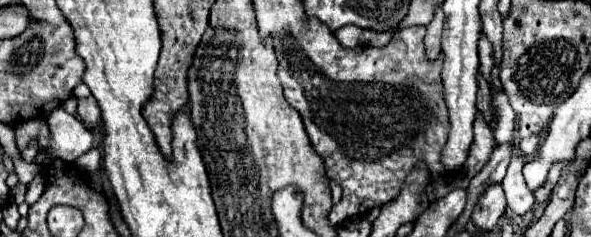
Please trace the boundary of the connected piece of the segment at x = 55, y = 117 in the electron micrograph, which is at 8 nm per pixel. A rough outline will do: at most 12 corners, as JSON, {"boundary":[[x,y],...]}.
{"boundary":[[64,107],[47,115],[52,145],[38,165],[72,163],[92,149],[92,133]]}

